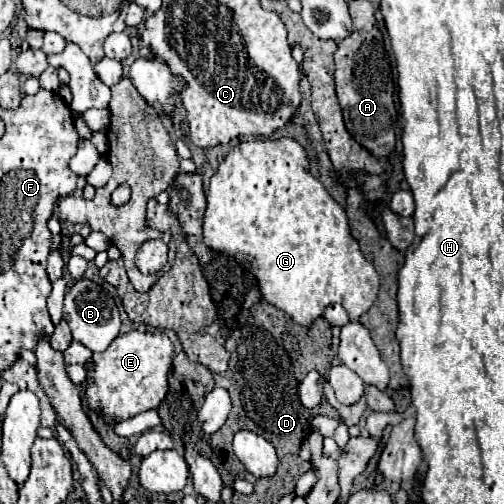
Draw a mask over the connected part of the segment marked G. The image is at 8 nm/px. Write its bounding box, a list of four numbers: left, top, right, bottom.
[203,138,379,328]

